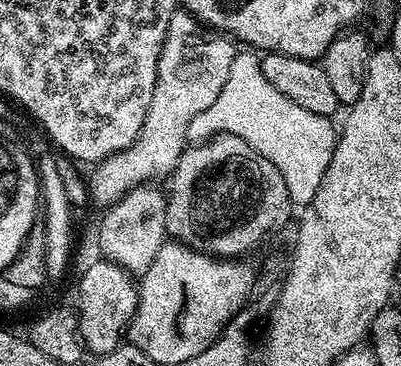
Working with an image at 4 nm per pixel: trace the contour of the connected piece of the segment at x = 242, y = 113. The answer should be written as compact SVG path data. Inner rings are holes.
M252 52L237 53L234 64L230 64L230 76L226 76L226 84L222 92L218 92L218 100L214 100L206 112L198 112L198 116L190 120L188 136L193 143L206 142L217 134L233 134L246 140L254 152L266 156L266 160L282 172L293 207L303 208L320 187L336 147L338 130L335 125L332 127L331 117L306 112L302 104L294 104L294 100L282 96L282 92L266 80L260 67L261 59L255 56Z

